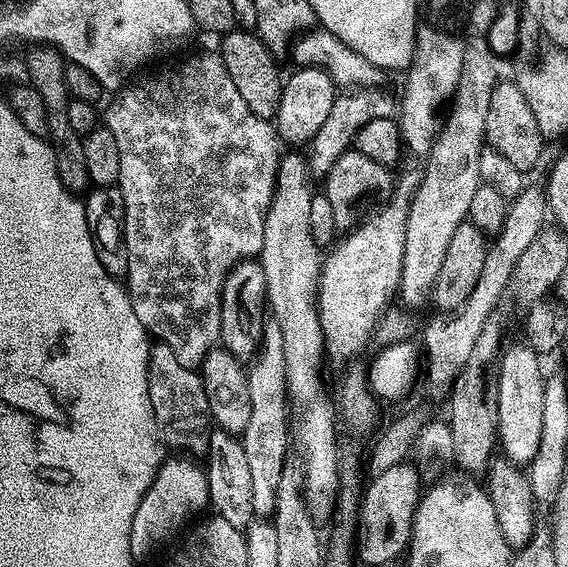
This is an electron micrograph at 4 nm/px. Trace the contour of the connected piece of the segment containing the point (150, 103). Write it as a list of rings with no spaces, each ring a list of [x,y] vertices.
[[[215,51],[205,56],[192,56],[185,64],[172,68],[169,72],[160,72],[141,84],[129,83],[115,93],[108,113],[103,113],[103,123],[114,134],[114,142],[118,142],[118,162],[120,163],[120,182],[122,202],[126,202],[124,215],[124,241],[128,255],[128,274],[126,287],[128,297],[132,300],[134,314],[138,314],[138,322],[148,331],[149,337],[159,343],[170,346],[182,366],[199,369],[203,360],[210,354],[212,348],[220,344],[220,299],[222,286],[230,268],[240,260],[250,260],[259,257],[262,250],[262,234],[266,230],[266,214],[276,189],[276,166],[281,158],[278,150],[278,137],[275,127],[269,121],[258,118],[245,100],[238,95],[234,82],[230,82],[230,74],[226,74],[226,66]]]

